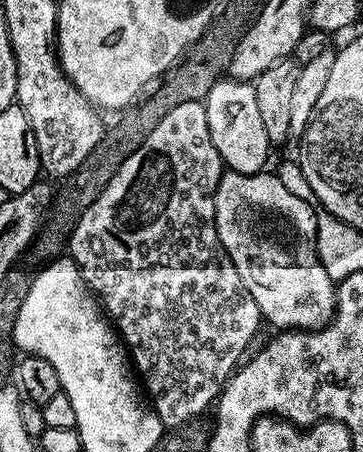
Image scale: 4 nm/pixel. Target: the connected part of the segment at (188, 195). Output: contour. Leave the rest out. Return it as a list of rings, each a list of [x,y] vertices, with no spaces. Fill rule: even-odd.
[[[183,101],[183,105],[175,105],[175,109],[171,109],[171,113],[167,113],[167,117],[159,121],[159,125],[155,125],[155,130],[146,137],[143,145],[139,145],[139,149],[135,149],[135,153],[131,153],[131,157],[123,161],[123,165],[119,165],[115,177],[111,177],[111,185],[107,185],[107,189],[99,193],[91,209],[83,213],[76,229],[73,230],[68,246],[71,258],[80,269],[86,285],[97,296],[106,316],[111,320],[117,334],[121,336],[121,341],[129,352],[136,374],[151,400],[153,412],[160,417],[162,428],[165,429],[178,428],[184,426],[185,423],[192,423],[201,417],[208,407],[210,410],[214,406],[217,396],[228,383],[230,375],[242,362],[241,354],[248,349],[249,342],[257,335],[257,330],[263,327],[259,305],[255,305],[255,301],[247,293],[231,257],[219,241],[219,233],[215,225],[213,194],[217,192],[222,174],[223,164],[219,157],[219,149],[215,149],[215,141],[211,141],[211,129],[207,129],[204,102]]]

